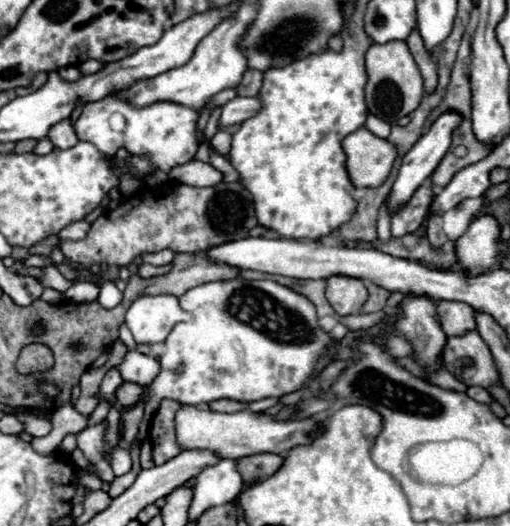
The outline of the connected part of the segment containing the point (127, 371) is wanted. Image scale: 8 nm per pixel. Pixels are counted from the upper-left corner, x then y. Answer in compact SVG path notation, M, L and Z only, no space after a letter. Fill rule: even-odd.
M131 350L117 368L119 368L123 380L135 382L139 386L149 386L157 378L161 364L153 356L145 356L145 354L139 354L137 350Z

